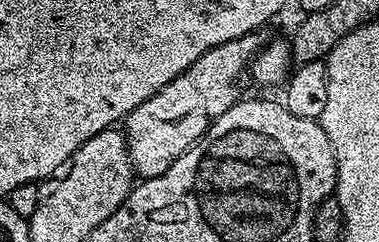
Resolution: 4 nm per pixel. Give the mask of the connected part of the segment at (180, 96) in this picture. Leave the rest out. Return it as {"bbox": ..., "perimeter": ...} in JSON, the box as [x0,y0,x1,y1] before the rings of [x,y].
{"bbox":[121,33,265,180],"perimeter":[[[252,33],[209,49],[197,57],[189,69],[173,77],[173,81],[149,97],[149,101],[141,101],[141,105],[137,105],[137,109],[133,109],[122,120],[121,127],[127,137],[131,169],[140,180],[152,179],[165,173],[165,169],[169,169],[169,165],[173,165],[181,153],[185,153],[203,138],[214,119],[221,117],[221,113],[239,102],[239,78],[248,74],[252,59],[264,46],[265,39],[261,36],[262,34]]]}

